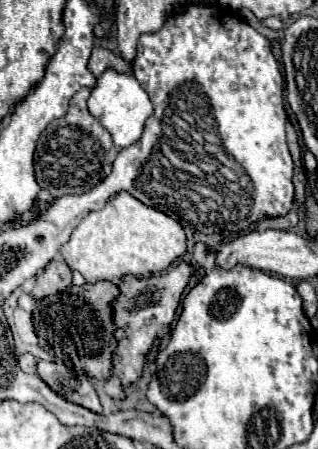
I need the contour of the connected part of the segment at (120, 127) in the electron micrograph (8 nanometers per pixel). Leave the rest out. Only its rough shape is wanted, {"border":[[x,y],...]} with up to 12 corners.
{"border":[[107,69],[89,113],[117,149],[141,139],[153,113],[133,75]]}

